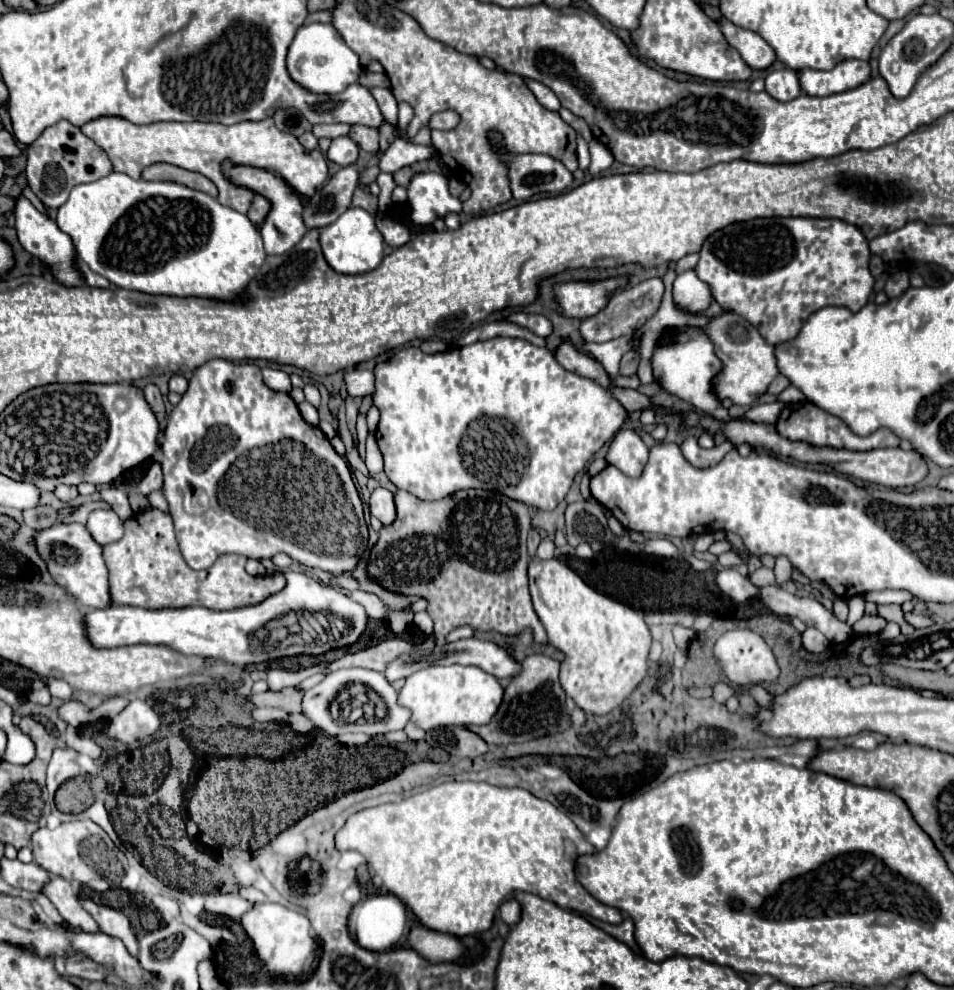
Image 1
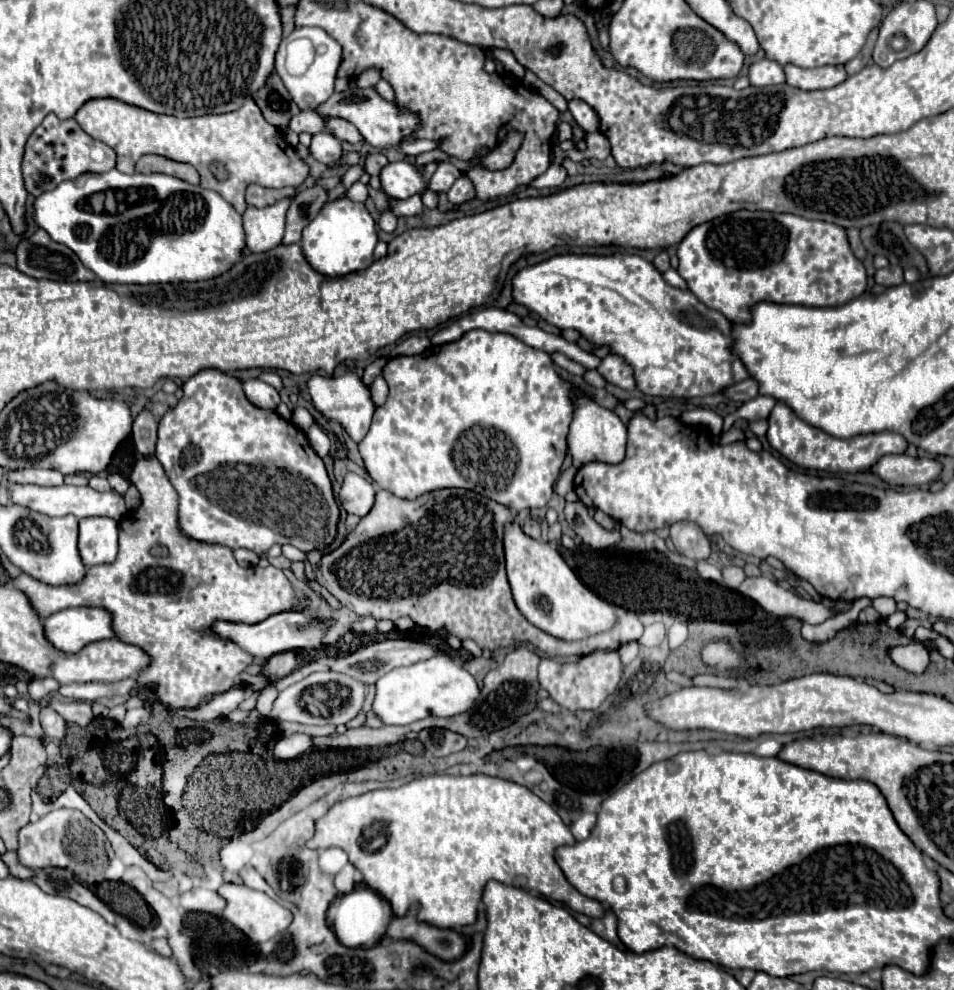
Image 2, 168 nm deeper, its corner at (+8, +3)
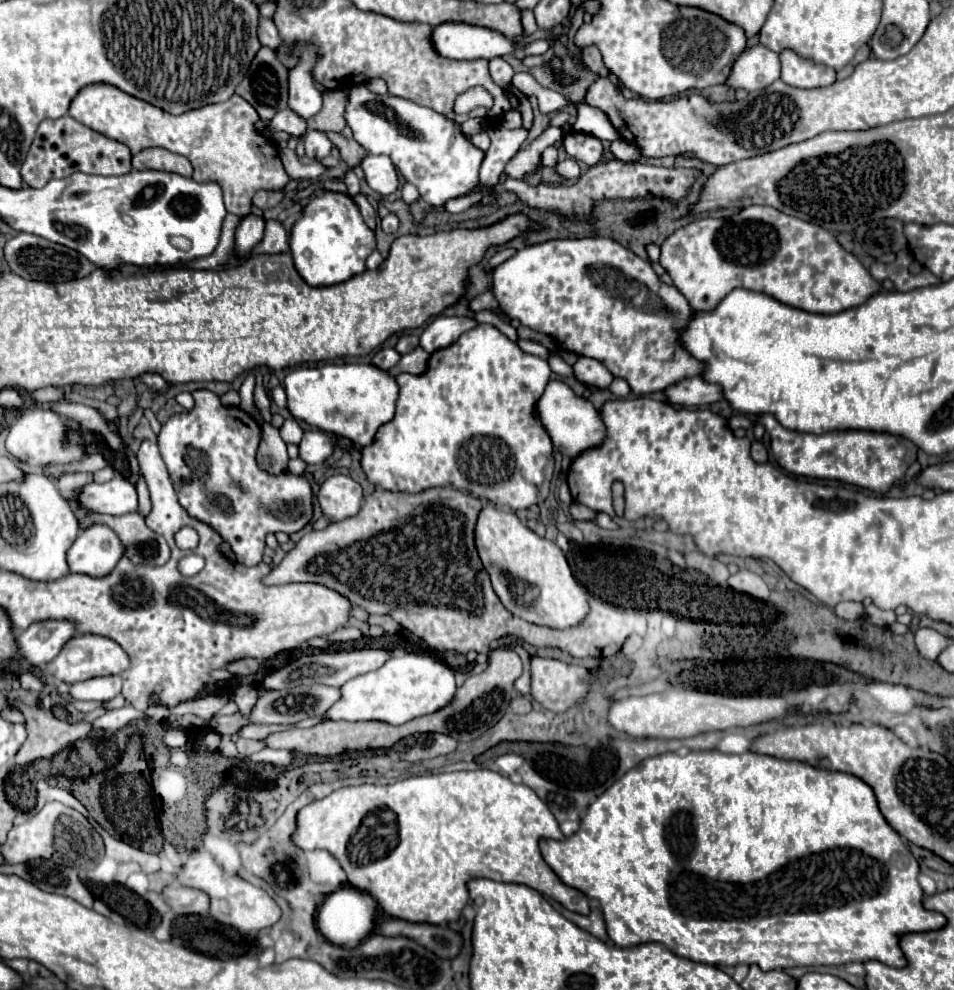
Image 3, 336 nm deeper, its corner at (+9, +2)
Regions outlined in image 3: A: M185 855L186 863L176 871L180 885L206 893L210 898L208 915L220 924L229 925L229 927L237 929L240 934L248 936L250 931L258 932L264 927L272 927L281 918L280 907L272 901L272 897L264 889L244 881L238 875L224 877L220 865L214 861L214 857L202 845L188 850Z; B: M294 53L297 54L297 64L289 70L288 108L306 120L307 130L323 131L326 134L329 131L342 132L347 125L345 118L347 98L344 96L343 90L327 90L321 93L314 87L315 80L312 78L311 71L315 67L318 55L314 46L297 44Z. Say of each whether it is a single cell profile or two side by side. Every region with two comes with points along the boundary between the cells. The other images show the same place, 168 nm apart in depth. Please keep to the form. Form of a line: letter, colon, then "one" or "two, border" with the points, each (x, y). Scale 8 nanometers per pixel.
A: one
B: two, border (323, 93), (321, 107), (306, 120)

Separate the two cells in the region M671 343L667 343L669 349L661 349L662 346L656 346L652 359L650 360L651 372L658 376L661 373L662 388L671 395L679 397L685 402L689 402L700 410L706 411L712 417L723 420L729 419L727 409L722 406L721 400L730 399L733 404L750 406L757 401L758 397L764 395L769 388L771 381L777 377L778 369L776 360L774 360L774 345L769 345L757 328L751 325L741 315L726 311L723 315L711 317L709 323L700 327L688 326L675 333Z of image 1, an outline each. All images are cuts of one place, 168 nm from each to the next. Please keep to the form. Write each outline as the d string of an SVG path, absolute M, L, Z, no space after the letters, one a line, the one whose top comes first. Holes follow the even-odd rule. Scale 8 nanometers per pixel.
M726 311L723 315L711 317L702 327L702 333L709 337L715 355L721 360L722 367L710 380L710 392L717 400L730 399L733 404L750 406L764 395L771 381L777 377L778 369L774 360L774 345L769 345L757 328L741 315Z
M688 326L675 333L671 339L671 343L667 343L669 349L661 349L662 346L656 346L652 359L650 360L651 372L658 376L661 373L662 388L671 395L679 397L685 402L689 402L700 410L706 411L712 417L723 420L729 419L727 409L722 406L721 400L717 400L710 392L710 380L714 374L721 370L722 363L715 355L713 345L710 344L709 337L702 333L702 328Z

